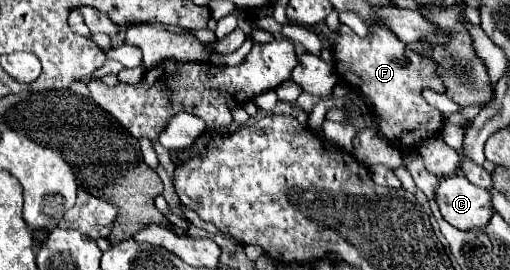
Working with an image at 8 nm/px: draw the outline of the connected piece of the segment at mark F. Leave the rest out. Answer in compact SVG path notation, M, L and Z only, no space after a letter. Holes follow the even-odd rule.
M319 22L315 24L315 32L321 38L331 40L333 58L339 66L335 68L337 76L349 82L349 86L361 90L361 94L371 102L375 128L381 132L385 140L389 140L395 148L411 150L417 144L441 134L445 118L437 108L429 106L423 98L425 88L439 94L447 92L441 76L437 74L439 64L435 60L409 50L407 44L399 40L385 24L369 26L367 38L357 36L345 24L341 24L337 32L331 32L325 22ZM403 144L407 148L403 148Z

